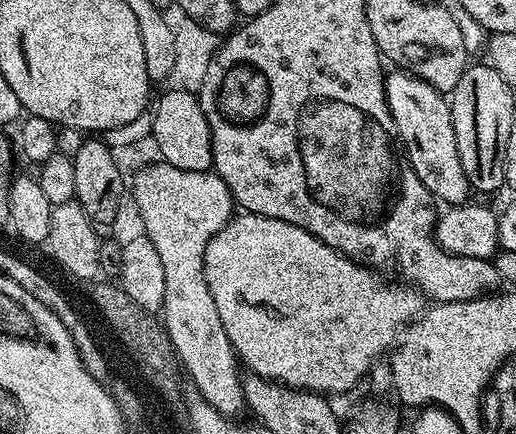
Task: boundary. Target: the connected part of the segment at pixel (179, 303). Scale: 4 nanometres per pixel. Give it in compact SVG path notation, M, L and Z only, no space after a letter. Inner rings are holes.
M157 162L144 168L130 180L130 196L136 199L136 208L140 211L140 220L144 223L143 235L154 242L154 250L158 250L158 258L162 258L162 274L166 274L166 294L162 309L162 323L170 342L180 359L183 371L192 379L194 387L200 391L200 400L208 404L223 416L236 418L245 411L244 386L242 383L242 365L232 349L230 338L226 338L226 330L222 327L222 318L218 318L218 309L214 306L214 298L210 294L210 286L206 286L206 270L204 255L206 246L218 230L227 226L234 215L234 201L226 182L217 176L215 171L195 172L182 170L165 162Z

